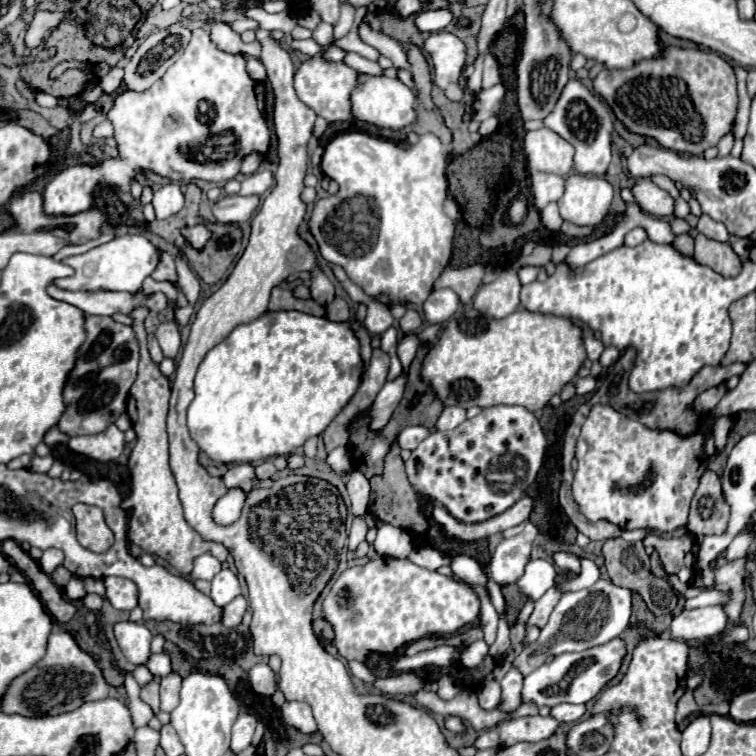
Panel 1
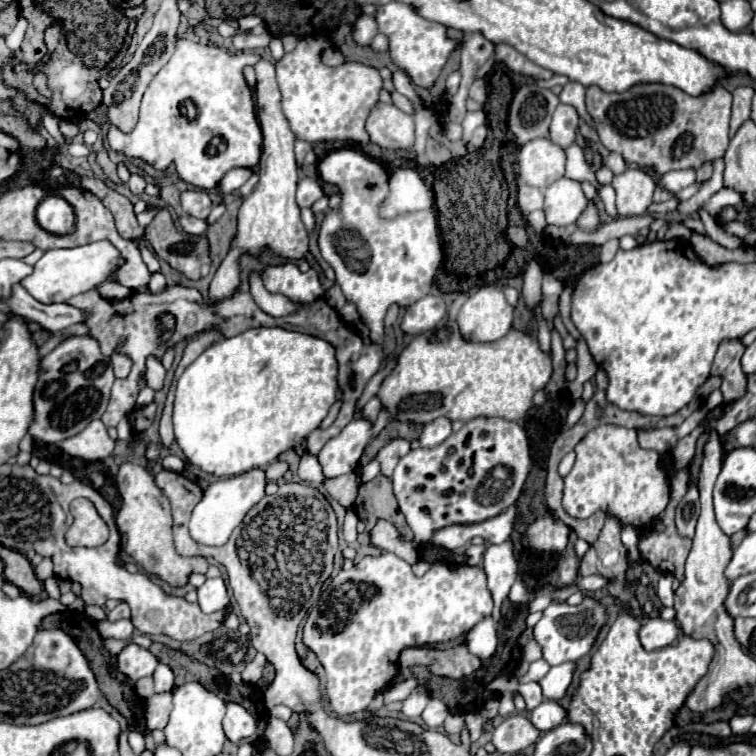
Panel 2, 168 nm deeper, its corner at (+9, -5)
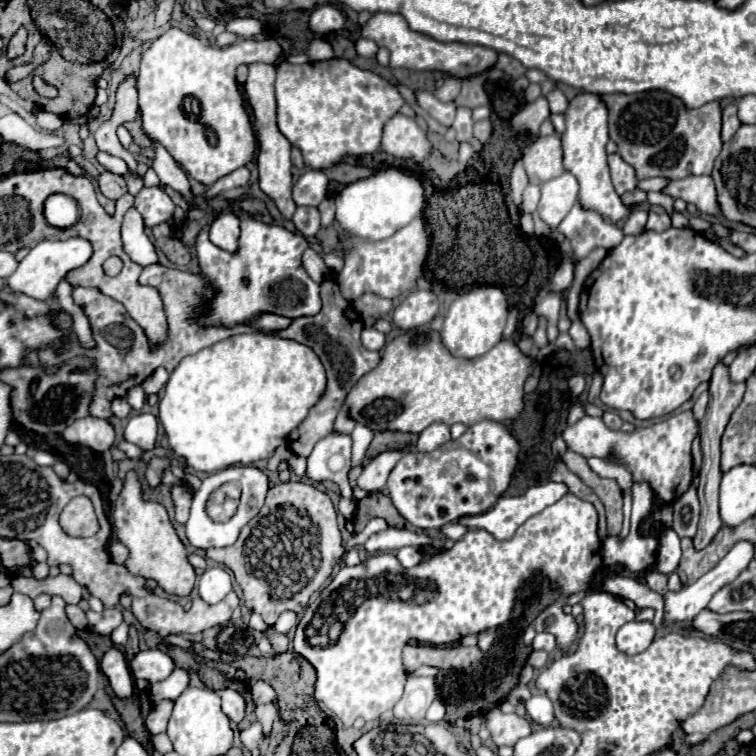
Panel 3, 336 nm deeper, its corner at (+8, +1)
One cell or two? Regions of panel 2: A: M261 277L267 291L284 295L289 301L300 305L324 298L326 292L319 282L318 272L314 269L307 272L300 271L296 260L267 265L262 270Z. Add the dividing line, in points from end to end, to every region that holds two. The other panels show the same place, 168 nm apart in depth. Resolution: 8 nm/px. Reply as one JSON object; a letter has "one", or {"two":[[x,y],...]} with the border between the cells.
{"A":"one"}

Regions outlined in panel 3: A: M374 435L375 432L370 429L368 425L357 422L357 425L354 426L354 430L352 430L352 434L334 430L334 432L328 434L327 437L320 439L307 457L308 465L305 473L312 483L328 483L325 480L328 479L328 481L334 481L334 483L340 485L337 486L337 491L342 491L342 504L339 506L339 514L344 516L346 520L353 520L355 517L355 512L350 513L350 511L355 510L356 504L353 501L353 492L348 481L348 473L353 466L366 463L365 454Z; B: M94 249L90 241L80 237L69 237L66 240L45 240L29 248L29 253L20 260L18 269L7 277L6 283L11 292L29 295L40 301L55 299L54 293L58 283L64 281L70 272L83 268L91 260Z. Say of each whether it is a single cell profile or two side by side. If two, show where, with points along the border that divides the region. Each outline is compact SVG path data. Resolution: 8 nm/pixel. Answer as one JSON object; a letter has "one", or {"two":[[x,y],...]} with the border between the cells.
{"A":{"two":[[351,434],[351,463],[353,465]]},"B":"one"}

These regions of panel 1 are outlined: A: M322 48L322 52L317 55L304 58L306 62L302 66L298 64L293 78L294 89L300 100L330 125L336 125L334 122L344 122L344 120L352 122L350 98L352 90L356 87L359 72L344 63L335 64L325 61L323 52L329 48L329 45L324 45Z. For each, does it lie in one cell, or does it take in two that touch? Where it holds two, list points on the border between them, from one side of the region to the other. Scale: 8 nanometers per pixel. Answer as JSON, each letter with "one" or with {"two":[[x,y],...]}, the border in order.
{"A":"one"}

